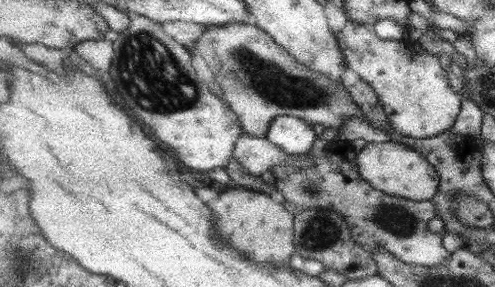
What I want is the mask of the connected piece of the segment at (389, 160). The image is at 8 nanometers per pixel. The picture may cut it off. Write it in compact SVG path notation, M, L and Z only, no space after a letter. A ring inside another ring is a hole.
M369 142L358 153L361 175L383 193L415 201L432 200L440 189L440 175L418 151L401 142Z

